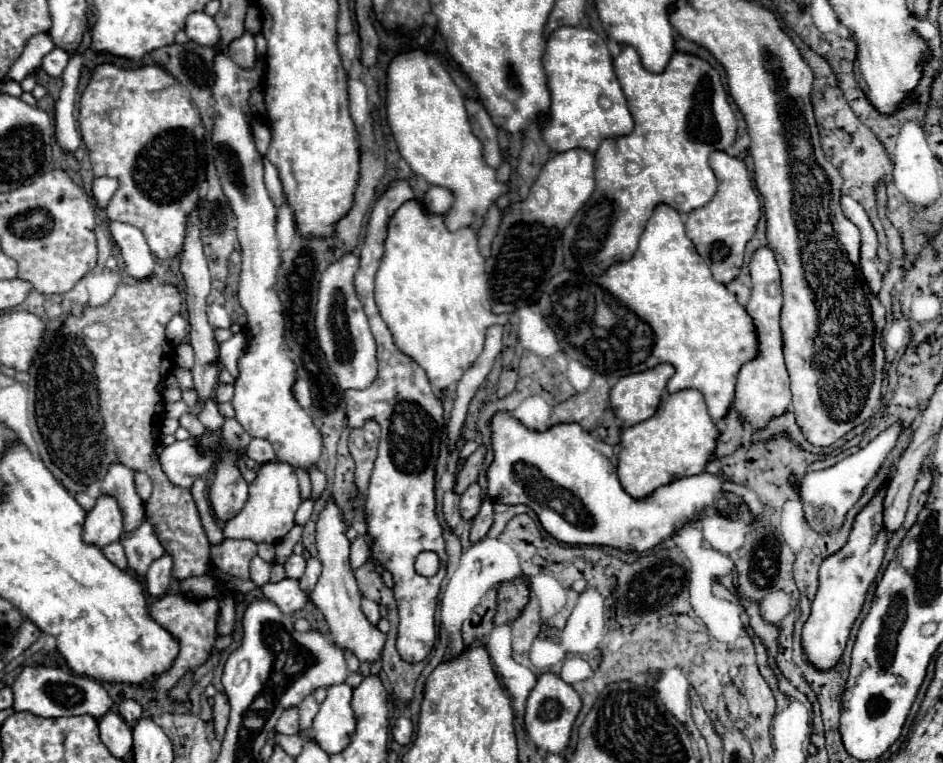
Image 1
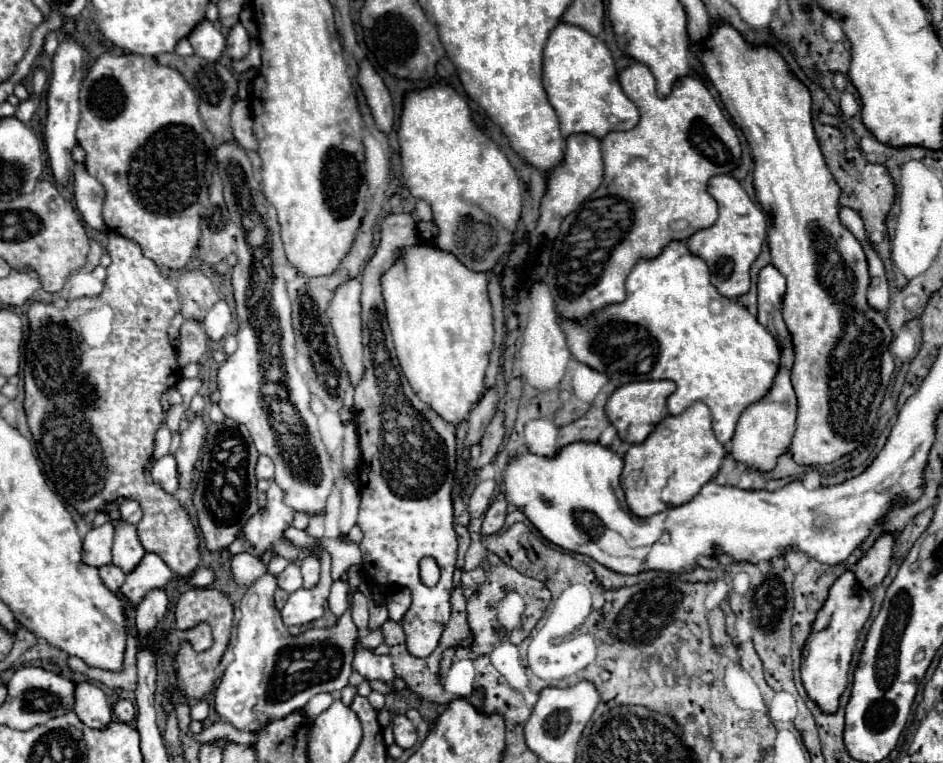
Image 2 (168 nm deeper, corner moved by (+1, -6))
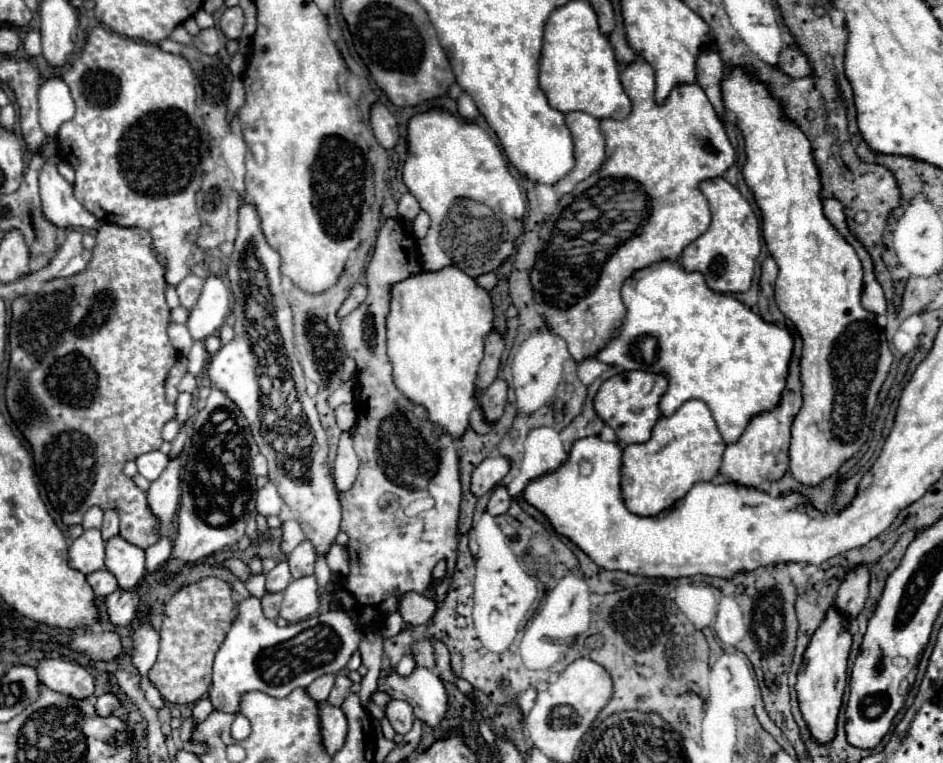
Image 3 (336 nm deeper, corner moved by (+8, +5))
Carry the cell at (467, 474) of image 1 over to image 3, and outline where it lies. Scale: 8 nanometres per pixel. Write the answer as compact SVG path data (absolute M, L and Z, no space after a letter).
M496 379L480 397L480 407L484 409L484 417L490 423L496 423L502 417L504 405L506 405L506 391L508 385L504 379Z

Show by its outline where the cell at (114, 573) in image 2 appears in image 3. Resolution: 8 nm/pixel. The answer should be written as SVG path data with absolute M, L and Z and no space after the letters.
M106 569L88 575L86 581L92 587L96 597L108 597L110 593L114 593L114 589L118 589L118 583L114 581L114 575L110 571L106 571Z

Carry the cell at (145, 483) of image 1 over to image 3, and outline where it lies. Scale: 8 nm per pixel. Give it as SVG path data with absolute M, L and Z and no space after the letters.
M106 511L104 513L104 525L102 525L102 539L110 539L118 535L118 513L116 511Z

